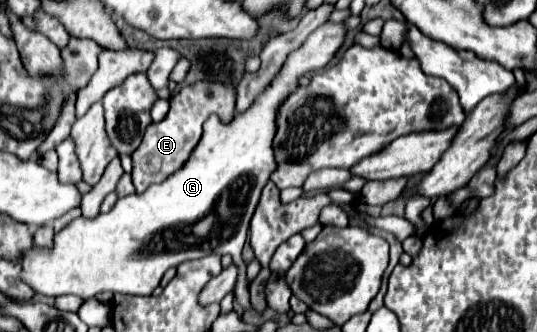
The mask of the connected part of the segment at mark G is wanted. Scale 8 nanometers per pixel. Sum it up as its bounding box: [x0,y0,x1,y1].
[19,24,345,300]

